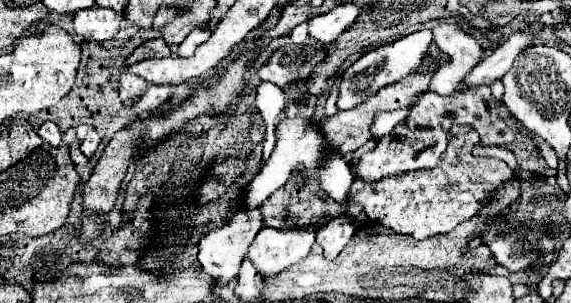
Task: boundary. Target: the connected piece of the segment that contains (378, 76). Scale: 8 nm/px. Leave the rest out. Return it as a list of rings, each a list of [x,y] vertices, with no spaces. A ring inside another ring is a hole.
[[[422,29],[416,31],[408,37],[402,37],[390,45],[378,47],[368,51],[364,57],[360,57],[356,63],[352,63],[344,73],[342,73],[342,83],[338,87],[338,101],[336,107],[338,109],[354,109],[358,105],[362,105],[370,95],[374,95],[378,89],[386,87],[386,85],[394,85],[398,81],[402,81],[404,77],[408,77],[412,71],[420,71],[420,73],[428,73],[430,69],[436,67],[436,63],[440,59],[432,59],[430,57],[430,45],[434,43],[432,31]]]

